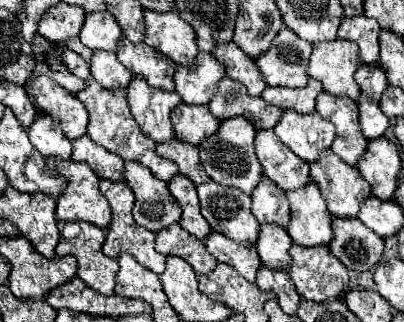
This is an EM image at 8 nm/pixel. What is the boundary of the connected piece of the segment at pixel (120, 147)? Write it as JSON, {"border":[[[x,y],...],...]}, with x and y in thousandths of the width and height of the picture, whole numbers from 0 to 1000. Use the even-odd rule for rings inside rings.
{"border":[[[163,152],[153,158],[153,196],[173,202],[163,208],[168,220],[178,220],[188,239],[208,245],[218,264],[188,289],[188,301],[208,320],[208,332],[218,339],[218,357],[223,357],[223,382],[218,382],[218,419],[228,425],[233,444],[252,450],[257,463],[297,481],[307,500],[342,500],[351,512],[361,512],[381,550],[401,556],[401,562],[416,562],[426,556],[436,537],[441,537],[441,512],[416,500],[416,494],[401,494],[386,481],[381,469],[381,438],[361,419],[351,419],[342,382],[332,376],[327,351],[322,351],[322,332],[317,332],[317,307],[312,307],[312,283],[307,276],[257,276],[252,264],[243,264],[228,239],[223,239],[223,220],[218,220],[218,196],[183,158]]]}

